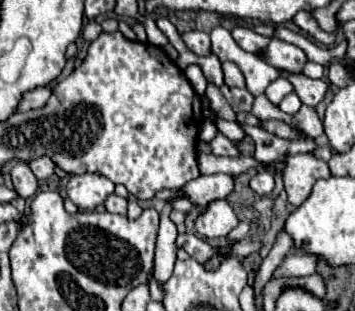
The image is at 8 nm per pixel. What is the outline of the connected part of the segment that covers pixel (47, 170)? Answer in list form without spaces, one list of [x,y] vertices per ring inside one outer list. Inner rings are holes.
[[[41,156],[41,158],[31,160],[31,170],[33,170],[33,174],[35,174],[39,180],[49,178],[49,176],[53,174],[53,168],[55,168],[55,164],[53,164],[53,160],[47,158],[47,156]]]

